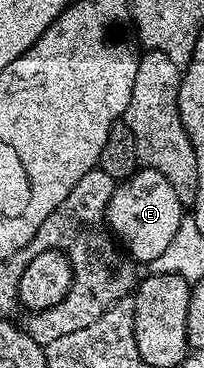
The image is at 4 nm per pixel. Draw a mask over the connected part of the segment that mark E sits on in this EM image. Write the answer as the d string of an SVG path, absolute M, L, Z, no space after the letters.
M142 167L117 186L114 195L111 196L105 218L108 227L117 237L117 240L122 245L124 243L123 248L127 251L127 254L139 264L150 265L154 259L158 259L159 255L162 255L163 251L166 251L167 247L170 247L175 232L178 231L178 227L184 220L182 212L184 212L184 206L178 199L178 195L175 194L170 181L156 169Z

